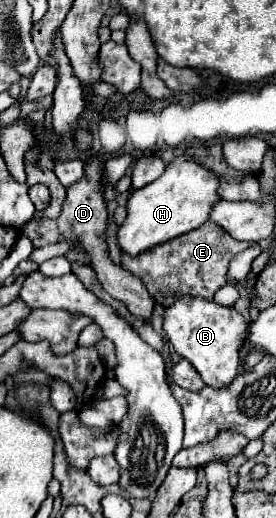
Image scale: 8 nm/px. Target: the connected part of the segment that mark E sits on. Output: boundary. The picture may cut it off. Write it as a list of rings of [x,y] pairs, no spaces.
[[[205,222],[203,226],[181,234],[165,244],[159,244],[135,258],[123,254],[121,266],[133,276],[137,276],[149,290],[151,298],[155,298],[155,302],[161,306],[169,306],[175,294],[193,294],[213,300],[215,292],[227,284],[227,270],[231,258],[249,246],[253,244],[239,242],[225,234],[225,230],[221,230],[219,226],[213,226],[213,222]]]

